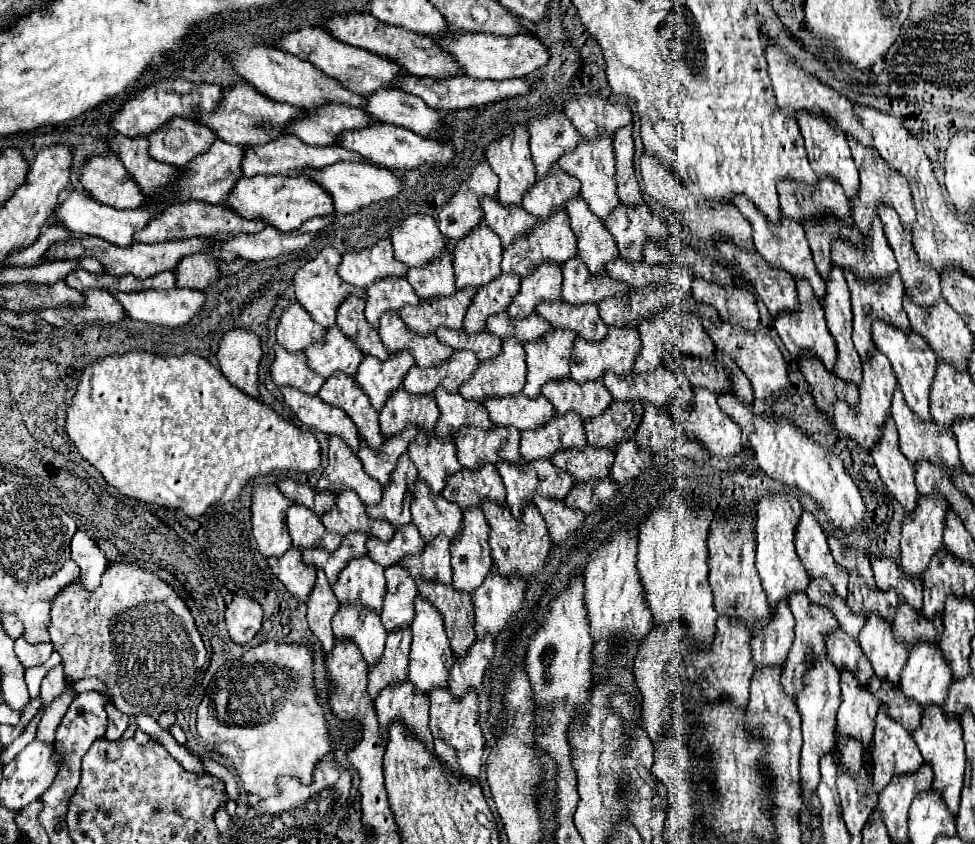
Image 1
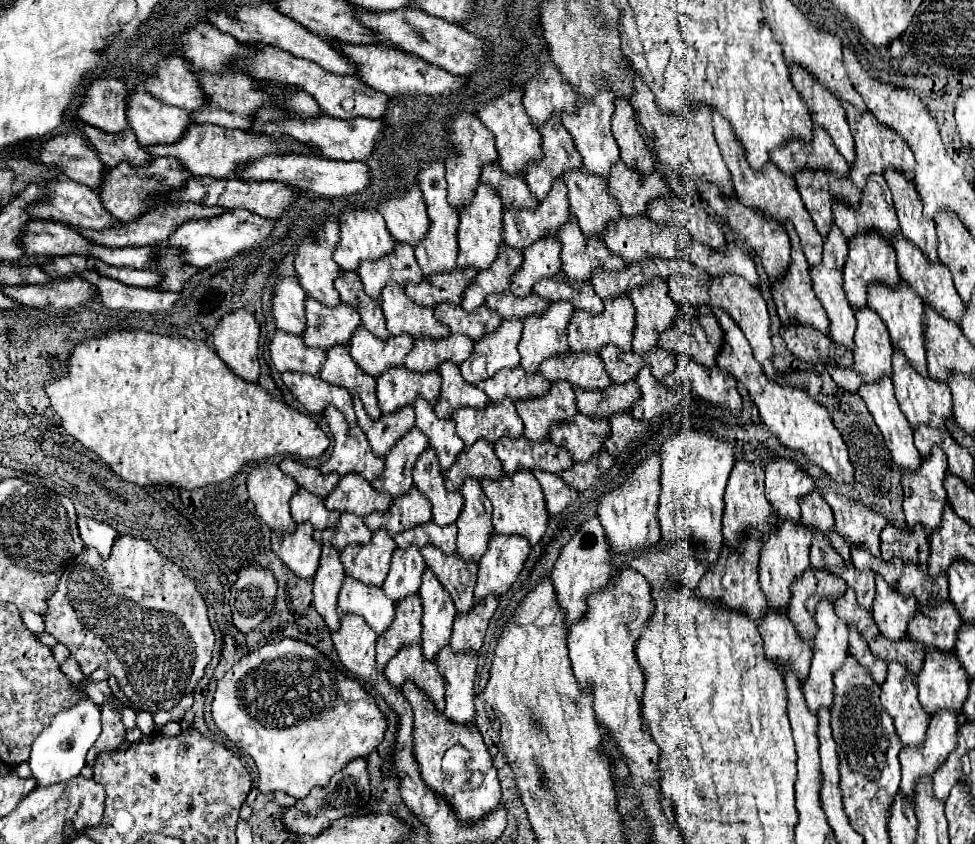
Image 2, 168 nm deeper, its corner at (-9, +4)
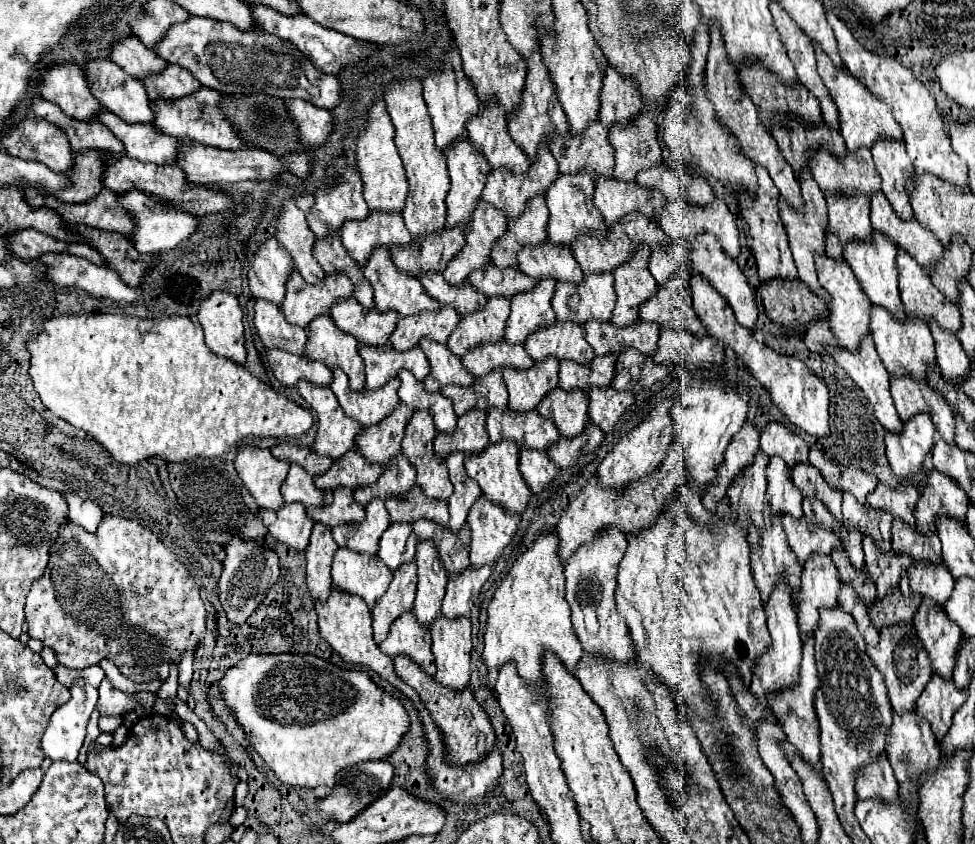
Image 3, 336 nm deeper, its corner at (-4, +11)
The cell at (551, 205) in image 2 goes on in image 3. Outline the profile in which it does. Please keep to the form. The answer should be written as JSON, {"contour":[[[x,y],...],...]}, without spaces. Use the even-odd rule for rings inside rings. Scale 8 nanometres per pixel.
{"contour":[[[542,146],[538,150],[538,160],[522,176],[514,176],[512,172],[506,172],[504,168],[492,170],[490,178],[486,182],[486,188],[482,192],[482,200],[486,200],[488,204],[492,204],[494,208],[500,208],[506,214],[506,218],[518,218],[526,210],[526,202],[530,198],[534,198],[534,196],[546,196],[546,192],[548,192],[550,184],[554,184],[556,176],[558,176],[558,162],[550,154],[550,150],[546,146]]]}

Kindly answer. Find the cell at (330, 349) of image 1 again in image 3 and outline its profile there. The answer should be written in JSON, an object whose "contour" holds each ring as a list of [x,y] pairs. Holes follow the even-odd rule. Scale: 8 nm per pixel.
{"contour":[[[292,270],[282,312],[290,324],[308,328],[310,320],[318,316],[330,316],[330,308],[336,302],[350,298],[352,292],[354,286],[344,274],[330,274],[322,284],[308,284],[302,280],[298,270]]]}

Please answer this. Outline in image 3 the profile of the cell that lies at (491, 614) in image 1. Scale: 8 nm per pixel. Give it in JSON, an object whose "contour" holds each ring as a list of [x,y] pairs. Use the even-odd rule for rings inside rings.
{"contour":[[[480,496],[468,514],[468,526],[472,530],[470,566],[474,570],[482,568],[484,564],[494,566],[496,560],[502,558],[504,548],[512,542],[518,524],[518,514],[508,514],[498,508],[498,504],[492,504]]]}

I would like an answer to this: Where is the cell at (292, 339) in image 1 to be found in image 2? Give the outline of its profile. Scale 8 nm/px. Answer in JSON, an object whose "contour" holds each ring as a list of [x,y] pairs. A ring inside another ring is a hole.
{"contour":[[[297,277],[279,279],[273,287],[273,297],[271,297],[271,313],[275,325],[287,333],[301,335],[305,327],[305,315],[303,315],[305,299],[307,295],[299,285]]]}

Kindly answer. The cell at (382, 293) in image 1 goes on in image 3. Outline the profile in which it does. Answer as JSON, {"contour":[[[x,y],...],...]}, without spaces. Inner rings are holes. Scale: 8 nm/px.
{"contour":[[[372,212],[372,216],[368,216],[364,222],[346,222],[340,230],[340,238],[344,248],[360,268],[366,266],[366,260],[370,258],[374,248],[408,248],[412,242],[402,216],[384,212]]]}

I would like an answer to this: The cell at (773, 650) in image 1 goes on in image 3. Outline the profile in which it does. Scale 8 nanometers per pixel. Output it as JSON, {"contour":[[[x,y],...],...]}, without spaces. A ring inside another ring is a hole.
{"contour":[[[772,458],[768,464],[768,506],[770,506],[770,514],[774,516],[784,516],[790,514],[794,518],[800,520],[802,516],[802,496],[798,494],[798,490],[794,490],[792,482],[790,482],[790,474],[786,464],[782,464],[782,460]]]}

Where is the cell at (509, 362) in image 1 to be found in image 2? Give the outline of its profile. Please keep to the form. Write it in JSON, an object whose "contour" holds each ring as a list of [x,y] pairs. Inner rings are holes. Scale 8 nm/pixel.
{"contour":[[[503,319],[501,325],[475,341],[473,353],[465,359],[459,369],[467,383],[477,385],[479,381],[495,375],[501,369],[519,365],[519,339],[523,323],[521,319]]]}

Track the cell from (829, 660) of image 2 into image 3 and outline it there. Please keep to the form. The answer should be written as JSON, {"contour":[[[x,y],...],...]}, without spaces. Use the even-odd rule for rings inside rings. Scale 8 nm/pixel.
{"contour":[[[816,554],[802,568],[802,590],[798,594],[798,626],[802,642],[814,634],[818,610],[838,606],[838,572],[830,556]]]}

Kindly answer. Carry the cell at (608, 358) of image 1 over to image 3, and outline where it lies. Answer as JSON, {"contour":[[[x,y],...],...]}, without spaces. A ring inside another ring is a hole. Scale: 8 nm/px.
{"contour":[[[610,272],[586,274],[580,286],[558,282],[552,308],[560,324],[574,322],[584,326],[588,320],[610,322],[616,304],[614,276]]]}

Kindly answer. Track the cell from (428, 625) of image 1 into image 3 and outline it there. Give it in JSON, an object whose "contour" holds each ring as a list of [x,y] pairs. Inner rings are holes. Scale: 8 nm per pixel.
{"contour":[[[418,542],[418,552],[414,562],[418,566],[418,592],[414,600],[414,614],[418,624],[430,628],[436,616],[440,616],[448,574],[432,542]]]}

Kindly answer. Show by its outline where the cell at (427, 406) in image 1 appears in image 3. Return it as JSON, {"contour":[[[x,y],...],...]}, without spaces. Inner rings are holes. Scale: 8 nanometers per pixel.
{"contour":[[[360,346],[360,356],[366,368],[366,390],[382,388],[388,380],[396,378],[400,370],[410,370],[420,382],[428,376],[428,360],[420,348],[396,352],[392,346]]]}

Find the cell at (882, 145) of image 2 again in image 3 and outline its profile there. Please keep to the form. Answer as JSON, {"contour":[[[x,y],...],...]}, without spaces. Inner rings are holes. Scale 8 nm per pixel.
{"contour":[[[820,48],[816,50],[816,60],[818,60],[818,74],[824,80],[826,88],[830,90],[830,96],[834,98],[834,102],[838,106],[840,128],[842,128],[842,136],[846,140],[848,152],[856,152],[862,146],[872,148],[874,142],[880,138],[886,138],[886,140],[904,138],[900,124],[892,116],[892,110],[880,98],[872,96],[858,80],[852,78],[852,74],[846,68],[836,68]]]}

